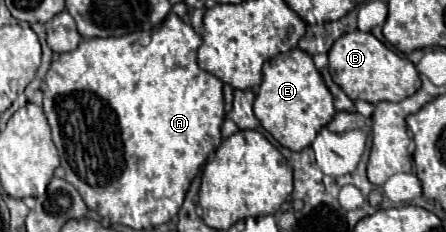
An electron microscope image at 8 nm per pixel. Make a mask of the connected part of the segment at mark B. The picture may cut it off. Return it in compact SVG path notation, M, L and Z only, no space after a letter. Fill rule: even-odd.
M350 32L342 34L328 52L330 64L328 70L332 80L344 90L350 100L366 100L370 104L378 102L402 102L404 98L412 96L420 86L420 74L416 66L408 60L398 56L394 50L384 46L378 38L370 32Z

